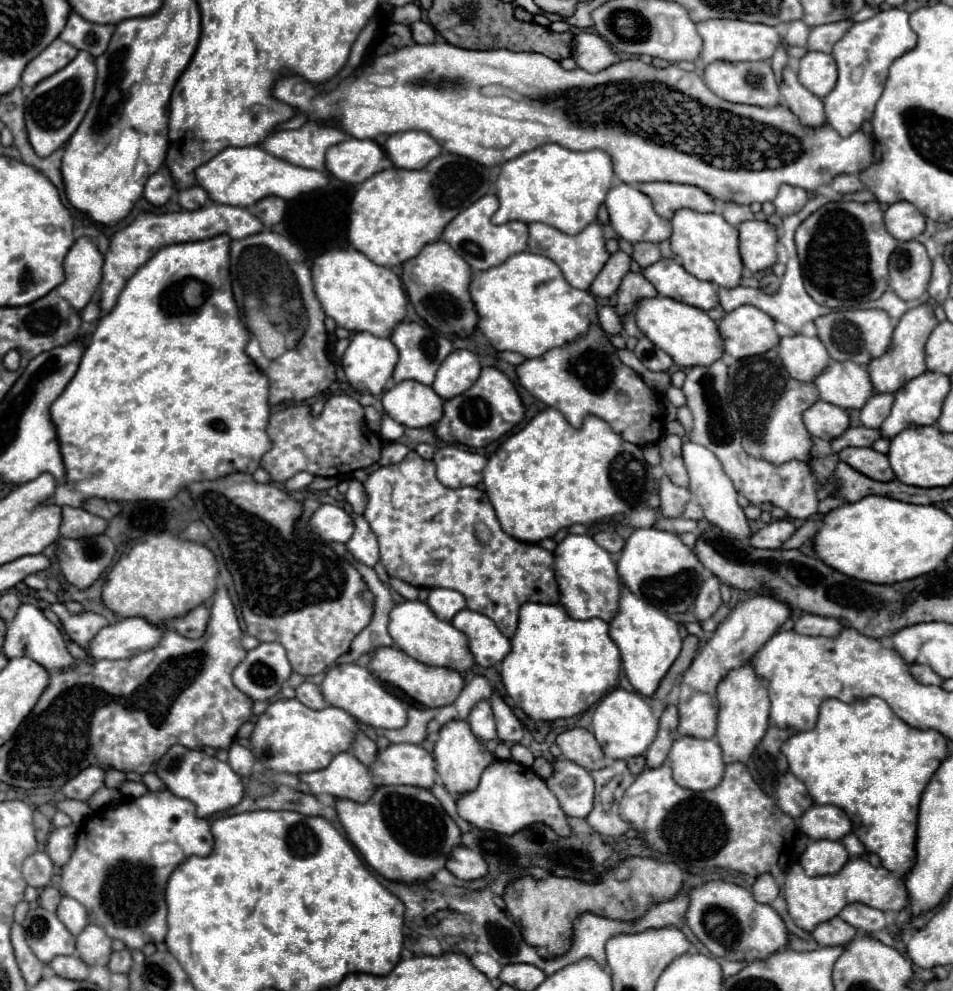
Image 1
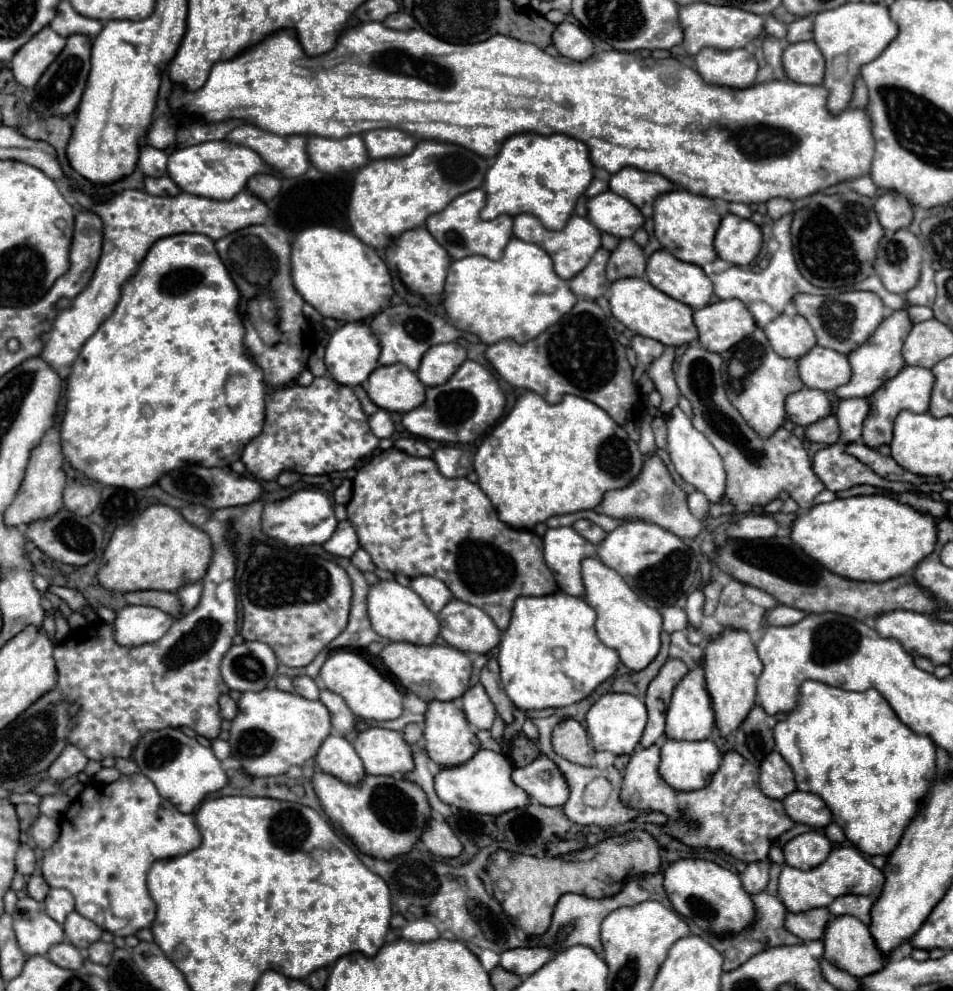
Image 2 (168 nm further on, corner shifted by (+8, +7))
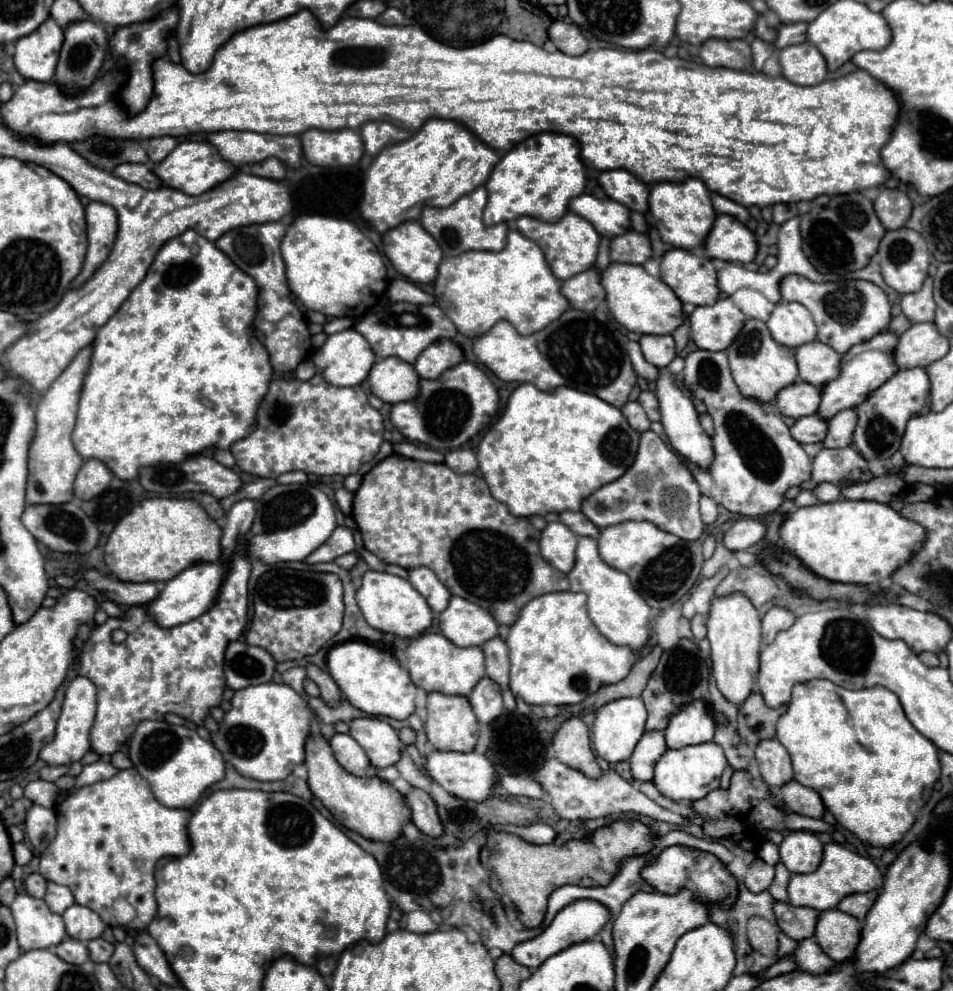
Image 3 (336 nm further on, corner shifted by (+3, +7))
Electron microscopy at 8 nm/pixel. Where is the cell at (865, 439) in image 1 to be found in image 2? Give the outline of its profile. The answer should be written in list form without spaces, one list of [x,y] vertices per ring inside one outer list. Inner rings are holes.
[[[828,415],[828,417],[822,417],[820,421],[808,425],[806,431],[804,431],[804,435],[806,435],[808,441],[832,445],[832,443],[836,443],[838,437],[840,437],[840,427],[838,427],[836,417],[834,417],[834,415]]]

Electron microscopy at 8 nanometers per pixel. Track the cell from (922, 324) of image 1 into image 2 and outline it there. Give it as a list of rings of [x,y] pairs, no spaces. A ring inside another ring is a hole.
[[[900,309],[900,311],[894,311],[890,317],[886,317],[876,333],[864,343],[860,345],[860,349],[854,349],[850,355],[848,355],[848,361],[850,361],[850,367],[852,367],[852,377],[846,385],[838,387],[834,391],[834,395],[838,399],[852,399],[852,397],[870,397],[880,385],[884,385],[884,381],[892,379],[896,373],[900,373],[900,369],[904,367],[904,359],[902,359],[902,345],[904,345],[904,339],[906,335],[910,333],[912,329],[912,321],[908,319],[906,311]]]

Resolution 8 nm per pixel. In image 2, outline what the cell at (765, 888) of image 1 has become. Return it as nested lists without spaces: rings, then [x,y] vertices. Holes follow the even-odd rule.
[[[756,861],[756,863],[748,863],[744,873],[740,873],[742,885],[750,895],[756,895],[756,893],[766,889],[766,885],[768,885],[768,869],[770,869],[768,861]]]

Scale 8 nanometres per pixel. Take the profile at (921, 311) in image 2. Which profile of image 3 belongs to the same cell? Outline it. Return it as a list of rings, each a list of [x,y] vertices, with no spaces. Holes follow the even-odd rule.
[[[899,315],[899,317],[893,317],[893,321],[889,323],[889,327],[887,327],[887,331],[893,331],[893,333],[905,333],[905,329],[909,329],[913,323],[905,317],[905,315]]]

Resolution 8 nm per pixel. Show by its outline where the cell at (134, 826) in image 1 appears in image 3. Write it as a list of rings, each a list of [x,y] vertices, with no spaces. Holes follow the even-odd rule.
[[[125,769],[119,771],[113,779],[99,781],[87,787],[81,787],[75,795],[67,797],[61,805],[55,807],[57,811],[57,837],[53,843],[43,851],[39,873],[53,883],[67,885],[75,897],[75,901],[83,907],[89,907],[95,911],[105,925],[113,925],[111,917],[111,903],[119,897],[125,897],[135,909],[137,917],[129,923],[127,929],[133,931],[145,931],[147,925],[157,915],[157,903],[155,903],[155,863],[161,857],[181,857],[189,853],[191,841],[189,841],[189,809],[169,809],[157,801],[157,797],[151,791],[149,781],[137,773],[137,769]]]

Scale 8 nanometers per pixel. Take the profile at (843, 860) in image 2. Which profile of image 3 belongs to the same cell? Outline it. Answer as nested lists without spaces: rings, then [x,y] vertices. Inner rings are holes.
[[[829,843],[825,845],[825,855],[821,865],[807,875],[791,875],[789,881],[789,903],[799,907],[813,907],[817,911],[827,911],[837,907],[837,903],[853,893],[867,893],[867,891],[875,891],[877,887],[881,889],[883,885],[883,875],[881,871],[875,867],[875,863],[855,851],[849,851],[847,847],[839,845],[839,843]]]

